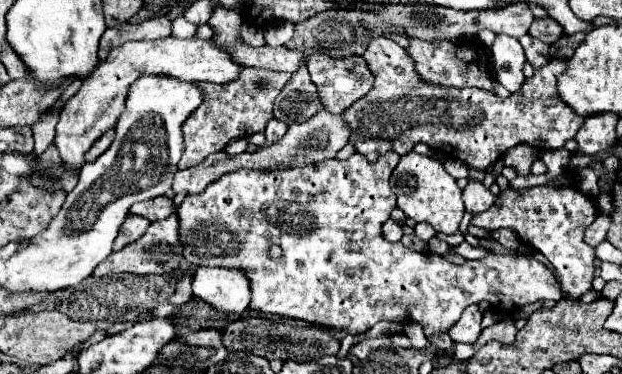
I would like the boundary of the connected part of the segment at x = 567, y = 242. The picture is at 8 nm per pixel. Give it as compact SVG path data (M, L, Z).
M541 185L529 189L507 187L497 195L497 203L475 215L471 225L485 227L489 231L511 229L521 241L529 243L533 249L541 251L551 267L557 271L557 283L563 299L579 299L589 291L595 277L595 247L585 243L587 227L597 219L597 207L593 197L579 191L577 185Z

